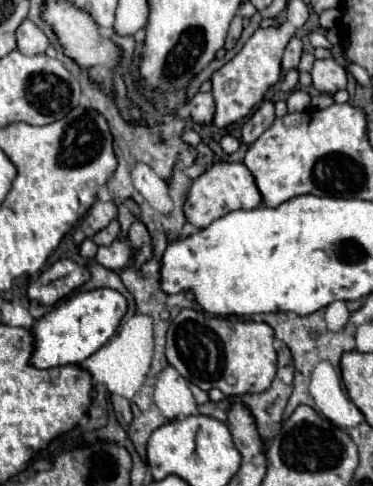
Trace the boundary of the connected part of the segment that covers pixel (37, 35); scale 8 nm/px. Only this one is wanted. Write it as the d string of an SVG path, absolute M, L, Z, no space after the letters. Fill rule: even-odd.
M25 20L19 28L17 28L17 50L25 56L33 56L33 54L41 54L47 50L49 46L49 38L43 34L43 30L33 24L31 20Z

